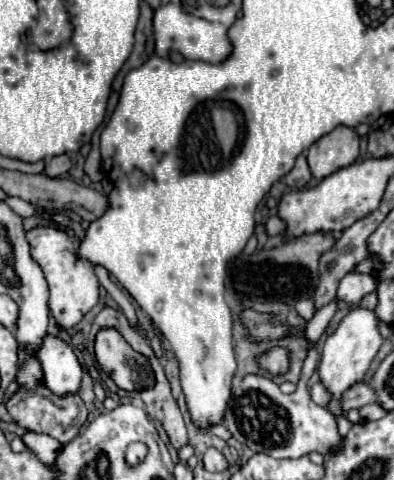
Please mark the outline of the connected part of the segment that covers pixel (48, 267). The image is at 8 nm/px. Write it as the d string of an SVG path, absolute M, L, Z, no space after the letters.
M38 225L26 231L26 237L28 237L32 259L42 267L50 287L50 301L48 301L50 313L64 331L72 329L74 325L80 323L84 313L88 313L98 303L98 297L100 297L100 285L94 275L92 263L78 257L74 241L62 229Z

